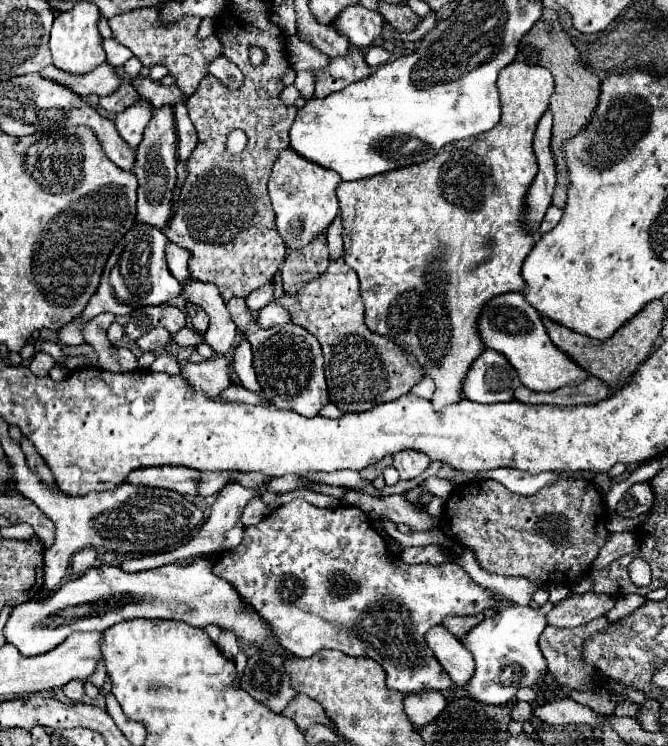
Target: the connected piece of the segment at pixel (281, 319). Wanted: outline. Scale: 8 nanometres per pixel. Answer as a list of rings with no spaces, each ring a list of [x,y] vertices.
[[[275,300],[269,302],[265,308],[261,308],[255,314],[255,322],[259,326],[263,326],[263,328],[271,328],[271,326],[277,326],[277,324],[285,324],[285,322],[289,322],[289,318],[291,318],[289,312],[281,304],[277,304]]]

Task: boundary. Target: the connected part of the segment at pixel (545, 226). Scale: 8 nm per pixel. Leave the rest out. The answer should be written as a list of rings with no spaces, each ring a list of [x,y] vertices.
[[[549,206],[545,218],[543,218],[541,226],[539,226],[539,234],[547,234],[547,230],[553,230],[553,228],[559,224],[561,216],[563,216],[563,210],[561,210],[561,208],[557,208],[557,206]]]

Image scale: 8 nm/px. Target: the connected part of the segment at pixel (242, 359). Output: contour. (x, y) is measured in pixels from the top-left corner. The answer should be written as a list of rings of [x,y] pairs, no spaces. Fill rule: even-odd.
[[[241,338],[239,344],[233,348],[233,372],[247,390],[251,392],[259,390],[259,382],[253,370],[253,352],[247,338]]]

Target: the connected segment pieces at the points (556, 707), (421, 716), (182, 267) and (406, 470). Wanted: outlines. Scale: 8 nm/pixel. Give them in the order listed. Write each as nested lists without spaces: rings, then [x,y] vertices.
[[[571,698],[555,700],[543,706],[537,705],[533,708],[533,714],[545,724],[599,724],[597,714],[591,708],[577,704]]]
[[[417,692],[405,696],[405,714],[417,726],[431,724],[443,710],[447,708],[447,700],[441,692]]]
[[[167,244],[165,248],[165,256],[167,256],[167,266],[171,270],[171,274],[181,282],[185,284],[191,276],[189,276],[189,250],[181,250],[181,246],[177,244]]]
[[[401,450],[393,456],[393,466],[397,468],[401,480],[411,480],[421,476],[429,464],[431,458],[427,454],[421,454],[419,450]]]

